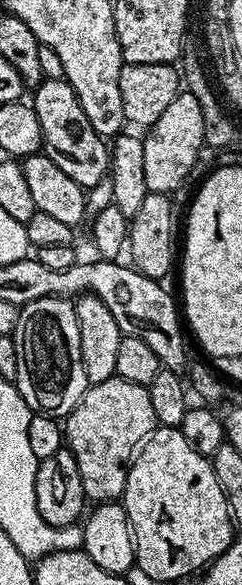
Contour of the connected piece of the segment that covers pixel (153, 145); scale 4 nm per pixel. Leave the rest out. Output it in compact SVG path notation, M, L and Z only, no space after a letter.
M180 91L179 96L169 102L165 114L161 114L161 118L157 118L157 122L146 129L143 136L145 186L148 192L175 194L186 182L187 175L194 170L199 160L199 151L204 151L203 135L207 126L200 103L189 91Z

